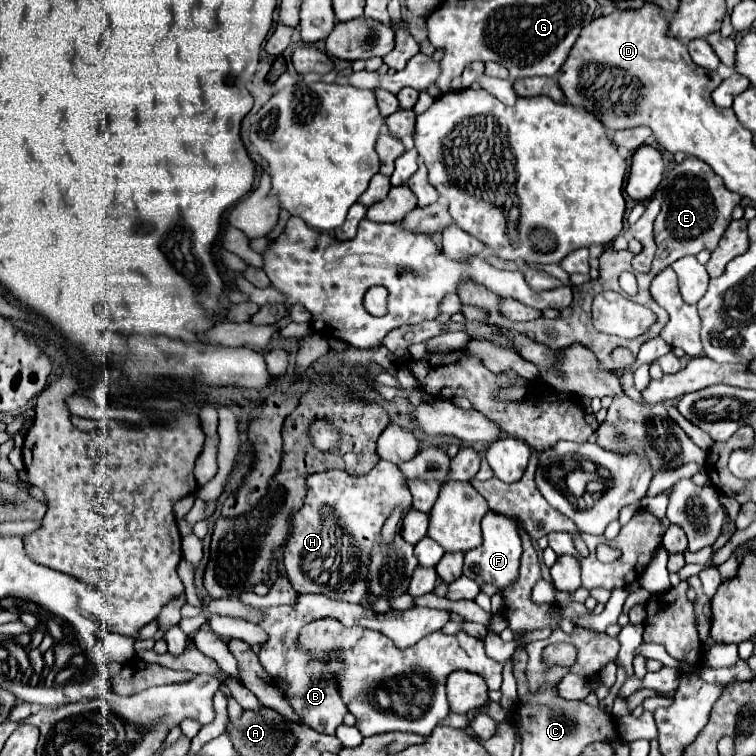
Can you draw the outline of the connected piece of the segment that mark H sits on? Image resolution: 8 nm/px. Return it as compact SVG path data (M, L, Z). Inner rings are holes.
M379 460L365 476L351 476L345 470L325 470L307 478L307 496L303 506L291 514L291 534L285 544L285 570L291 586L299 594L325 594L337 600L361 602L367 596L369 558L375 538L395 506L407 510L411 506L411 492L403 482L403 474L395 464Z

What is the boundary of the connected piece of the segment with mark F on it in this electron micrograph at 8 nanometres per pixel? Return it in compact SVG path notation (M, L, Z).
M487 514L481 522L483 530L483 544L475 550L469 550L465 554L463 574L467 578L473 578L477 584L495 584L499 590L511 586L519 576L519 560L523 554L521 548L521 536L517 524L503 514Z

